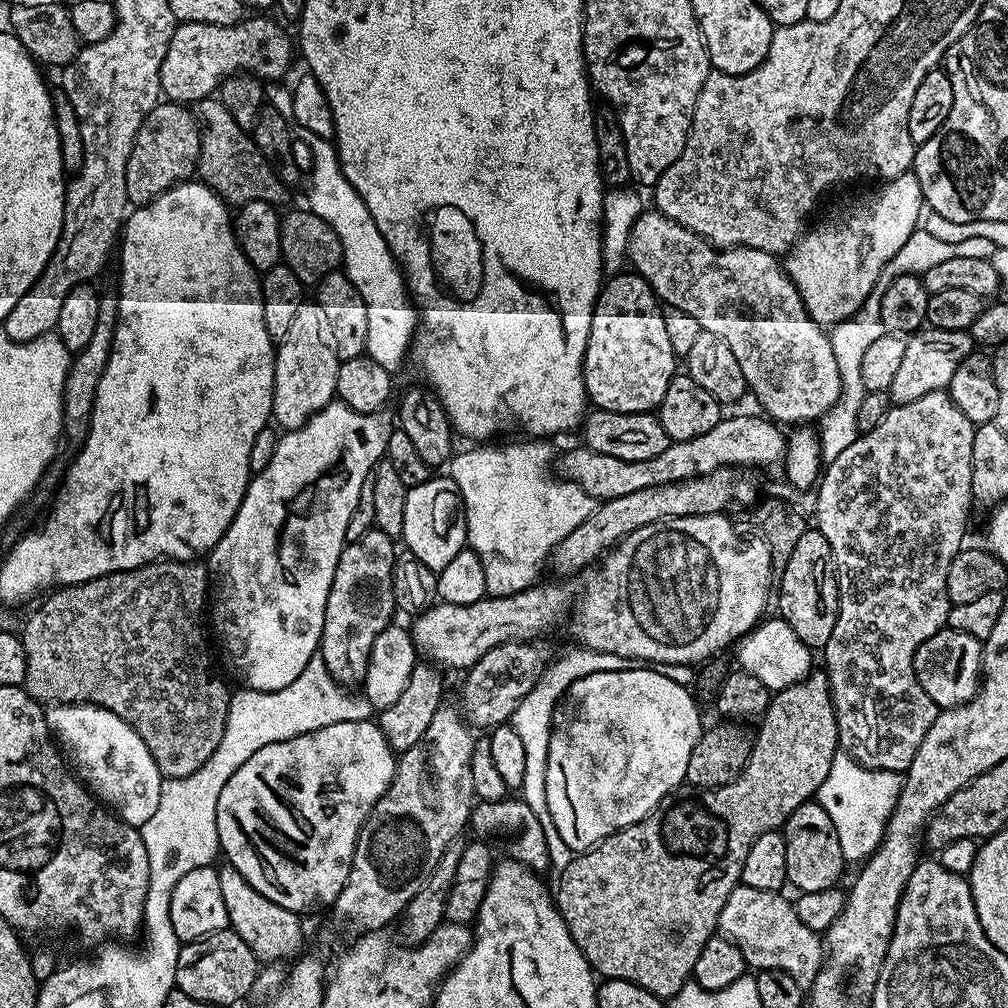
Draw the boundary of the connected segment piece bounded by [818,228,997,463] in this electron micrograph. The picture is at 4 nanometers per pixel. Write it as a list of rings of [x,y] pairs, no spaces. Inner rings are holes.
[[[917,228],[906,240],[906,245],[894,254],[894,258],[883,267],[878,280],[875,282],[874,290],[867,296],[866,302],[850,319],[843,320],[835,325],[830,332],[829,340],[831,350],[834,351],[835,362],[838,363],[839,378],[841,381],[841,395],[839,402],[830,411],[822,416],[818,422],[818,435],[820,438],[820,457],[825,463],[830,463],[838,458],[846,447],[854,442],[860,433],[857,430],[857,412],[862,406],[866,390],[862,385],[861,366],[862,357],[866,354],[867,347],[885,335],[884,327],[881,324],[882,297],[890,283],[895,277],[919,275],[921,276],[929,268],[939,265],[951,258],[959,257],[980,257],[991,259],[997,250],[995,243],[986,238],[969,238],[963,242],[952,244],[944,242],[932,236],[925,228]]]

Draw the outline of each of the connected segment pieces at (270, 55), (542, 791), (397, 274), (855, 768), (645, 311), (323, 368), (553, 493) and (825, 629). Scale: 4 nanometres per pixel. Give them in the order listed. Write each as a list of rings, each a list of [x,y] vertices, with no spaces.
[[[264,14],[253,16],[256,16],[253,20],[226,26],[177,23],[170,46],[166,46],[166,58],[162,58],[161,93],[169,101],[192,106],[197,100],[209,99],[219,89],[220,81],[229,76],[251,74],[264,82],[283,81],[292,64],[293,37],[292,40],[288,37],[279,19],[267,20]]]
[[[583,646],[575,647],[569,652],[562,653],[553,664],[551,661],[545,667],[534,690],[530,690],[530,694],[526,694],[526,698],[522,698],[522,702],[518,702],[518,710],[514,710],[510,721],[512,728],[518,730],[518,738],[522,738],[522,746],[526,749],[526,775],[522,778],[522,786],[518,792],[526,802],[526,806],[530,806],[530,810],[534,810],[538,823],[546,833],[546,850],[550,854],[550,865],[556,870],[570,866],[574,855],[572,848],[566,846],[566,842],[562,842],[562,834],[558,834],[558,826],[554,826],[554,818],[550,818],[550,806],[546,806],[546,762],[550,754],[550,734],[556,706],[564,699],[564,693],[567,692],[568,687],[586,674],[634,670],[638,667],[637,661],[625,656],[596,652],[593,648]]]
[[[316,136],[306,152],[312,155],[307,207],[338,234],[344,251],[342,271],[354,282],[358,294],[362,294],[362,302],[366,302],[366,355],[387,372],[395,373],[396,367],[409,355],[418,331],[418,312],[410,299],[403,271],[386,246],[386,238],[382,238],[378,226],[374,226],[366,202],[362,202],[358,190],[350,186],[346,174],[342,174],[335,143]]]
[[[837,751],[830,774],[826,774],[826,782],[822,782],[815,799],[824,807],[826,814],[830,814],[834,830],[838,830],[838,842],[842,842],[845,861],[863,862],[875,852],[898,802],[901,783],[901,773],[866,768],[847,752]]]
[[[621,270],[609,275],[607,279],[603,281],[600,296],[596,299],[596,309],[592,315],[592,321],[590,322],[590,338],[588,339],[586,354],[584,355],[584,385],[588,391],[589,401],[602,412],[652,412],[653,410],[659,409],[662,398],[666,394],[666,386],[670,386],[672,377],[677,375],[678,368],[676,368],[676,363],[678,363],[678,357],[676,351],[670,346],[670,338],[666,334],[664,308],[656,295],[656,291],[654,291],[644,280],[644,277],[635,270]]]
[[[305,300],[298,306],[289,333],[275,351],[272,417],[275,425],[283,431],[301,428],[314,413],[329,407],[335,399],[340,360],[334,354],[325,330],[319,304],[314,300]]]
[[[526,438],[512,444],[478,444],[462,452],[457,451],[447,465],[447,473],[455,482],[467,518],[467,545],[479,554],[486,574],[488,596],[512,596],[533,587],[537,576],[557,544],[576,530],[594,512],[598,501],[586,494],[576,483],[561,477],[548,478],[546,465],[556,453],[553,444],[544,438]]]
[[[807,530],[790,555],[785,573],[778,583],[781,594],[779,615],[795,630],[807,648],[823,649],[834,634],[834,622],[838,618],[840,591],[836,581],[836,563],[832,560],[830,542],[819,530]]]

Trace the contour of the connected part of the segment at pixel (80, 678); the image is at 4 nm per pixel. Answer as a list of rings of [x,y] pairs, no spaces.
[[[153,560],[151,564],[143,564],[125,572],[111,572],[81,584],[69,584],[49,591],[43,597],[37,612],[28,616],[24,624],[22,639],[26,646],[26,678],[23,688],[40,701],[41,705],[53,704],[93,704],[95,708],[105,708],[122,718],[146,742],[146,750],[154,758],[161,777],[186,778],[218,750],[218,742],[222,742],[222,730],[226,730],[228,717],[228,704],[232,701],[232,692],[228,684],[216,673],[212,665],[212,652],[208,649],[208,640],[204,637],[206,632],[206,605],[210,600],[210,573],[203,563],[196,560]]]

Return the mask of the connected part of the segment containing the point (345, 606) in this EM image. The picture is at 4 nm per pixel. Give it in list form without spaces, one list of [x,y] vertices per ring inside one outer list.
[[[373,526],[366,534],[362,534],[362,538],[358,538],[358,542],[347,542],[344,545],[342,554],[338,558],[338,566],[334,570],[334,582],[330,586],[330,594],[326,598],[326,614],[324,615],[324,625],[322,626],[322,634],[320,635],[320,646],[318,654],[326,662],[326,668],[330,670],[330,674],[336,680],[336,683],[341,686],[352,686],[348,684],[363,685],[366,678],[366,666],[370,662],[370,650],[374,646],[374,638],[378,638],[378,634],[382,634],[382,630],[386,630],[389,624],[393,623],[394,617],[397,615],[396,599],[394,598],[394,586],[392,585],[392,571],[396,565],[398,555],[397,549],[392,549],[394,544],[393,537],[382,534]]]

